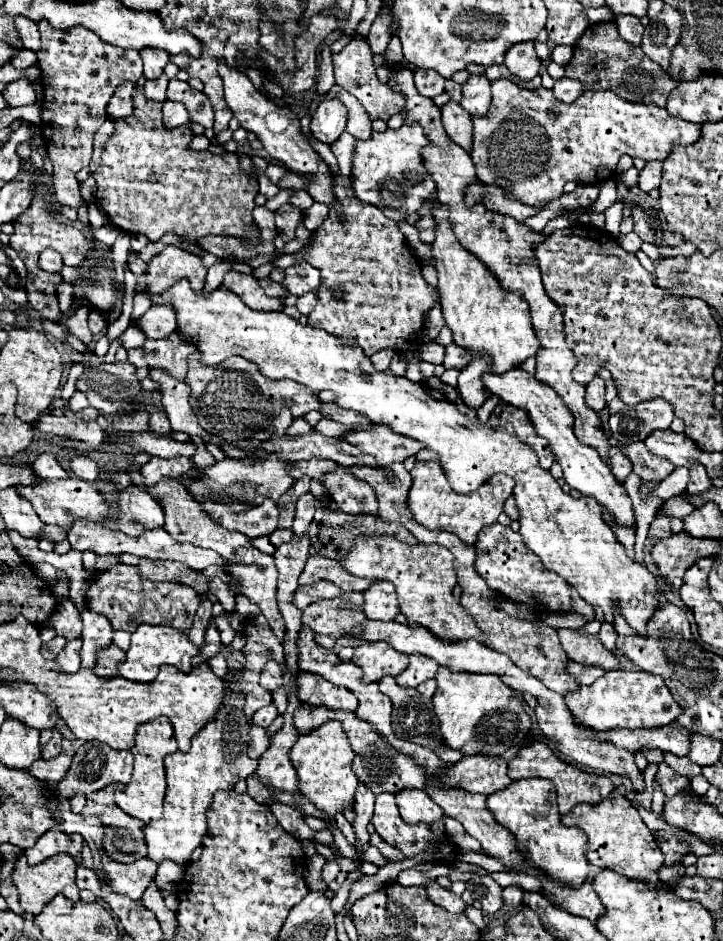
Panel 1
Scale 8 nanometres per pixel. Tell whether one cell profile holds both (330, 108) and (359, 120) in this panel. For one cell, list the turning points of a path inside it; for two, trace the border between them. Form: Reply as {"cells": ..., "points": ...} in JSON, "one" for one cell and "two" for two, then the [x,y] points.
{"cells":"two","points":[[337,99],[343,102],[343,105],[345,105],[348,111],[346,130]]}

